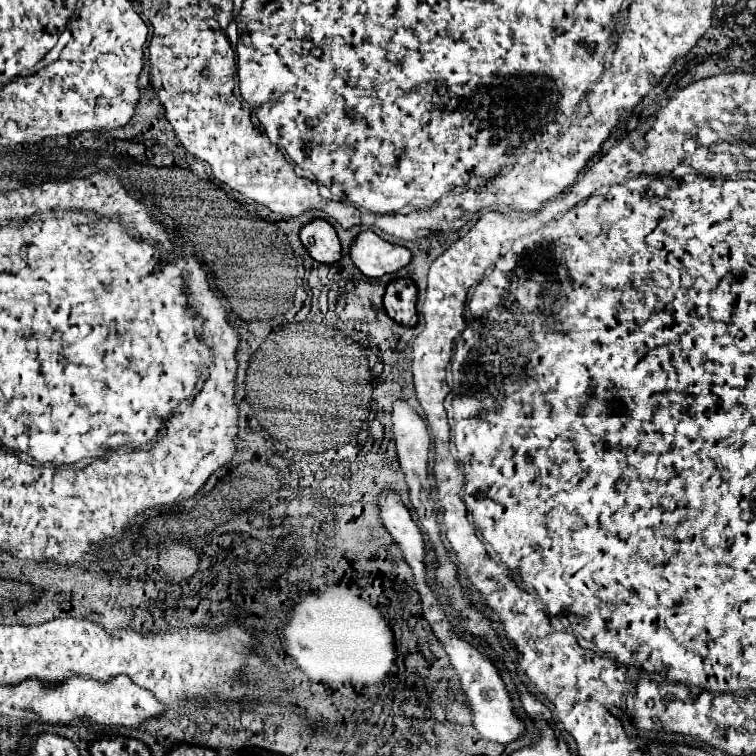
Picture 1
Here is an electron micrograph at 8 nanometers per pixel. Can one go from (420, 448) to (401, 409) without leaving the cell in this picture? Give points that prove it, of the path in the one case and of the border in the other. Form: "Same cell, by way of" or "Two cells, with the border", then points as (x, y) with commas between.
Same cell, by way of (414, 429)

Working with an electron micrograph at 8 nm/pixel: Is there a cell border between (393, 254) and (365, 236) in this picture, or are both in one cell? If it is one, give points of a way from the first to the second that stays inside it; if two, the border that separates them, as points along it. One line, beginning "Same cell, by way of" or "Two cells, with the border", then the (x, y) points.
Same cell, by way of (390, 257)

